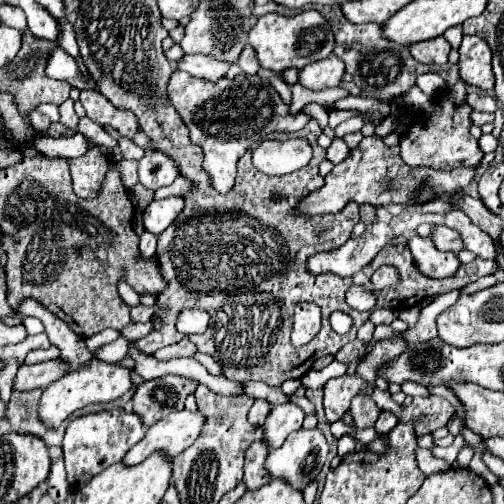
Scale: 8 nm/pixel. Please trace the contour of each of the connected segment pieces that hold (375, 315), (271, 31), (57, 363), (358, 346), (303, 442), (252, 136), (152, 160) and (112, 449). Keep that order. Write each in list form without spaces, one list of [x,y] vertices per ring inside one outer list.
[[[382,308],[382,310],[374,310],[372,312],[372,316],[370,316],[370,320],[374,322],[374,324],[392,324],[392,320],[396,318],[396,314],[392,312],[392,310],[388,310],[388,308]]]
[[[304,10],[296,16],[280,16],[280,14],[264,14],[256,20],[248,34],[248,42],[258,52],[260,66],[274,72],[284,72],[286,68],[302,70],[310,62],[328,58],[334,52],[334,32],[328,20],[316,10]]]
[[[64,358],[38,362],[32,366],[20,366],[14,378],[14,388],[32,390],[32,388],[46,388],[50,382],[62,378],[68,372],[68,364]]]
[[[354,340],[336,354],[336,360],[342,364],[354,364],[354,362],[360,362],[364,356],[366,356],[366,342]]]
[[[314,428],[292,432],[278,450],[272,450],[266,460],[266,470],[272,478],[284,478],[294,488],[302,490],[308,482],[318,478],[328,456],[328,442],[324,434]]]
[[[176,70],[168,82],[168,98],[188,126],[194,144],[202,146],[206,154],[204,170],[212,176],[212,186],[220,194],[226,194],[234,186],[236,162],[248,148],[272,132],[298,132],[308,122],[306,114],[288,112],[286,104],[268,80],[250,74],[240,74],[232,80],[220,78],[216,84],[210,84],[208,80]]]
[[[146,150],[138,166],[140,184],[152,190],[172,184],[178,178],[178,174],[180,170],[176,168],[176,160],[172,160],[172,156],[164,156],[164,152]]]
[[[124,408],[102,410],[102,412],[94,412],[94,414],[86,414],[86,416],[78,416],[78,418],[70,420],[70,424],[64,432],[64,442],[62,442],[64,464],[66,464],[70,486],[78,490],[92,476],[106,470],[110,464],[120,462],[126,456],[126,452],[136,442],[142,440],[144,432],[146,432],[146,428],[144,428],[140,416],[136,416],[136,412],[126,412]]]

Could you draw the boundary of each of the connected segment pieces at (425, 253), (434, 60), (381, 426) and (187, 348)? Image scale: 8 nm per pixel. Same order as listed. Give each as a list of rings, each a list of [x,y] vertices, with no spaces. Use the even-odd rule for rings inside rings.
[[[414,234],[412,238],[408,238],[408,246],[416,260],[418,270],[426,276],[446,278],[446,276],[452,276],[456,272],[456,268],[460,266],[460,260],[454,252],[438,250],[434,246],[432,238],[428,238],[428,236]]]
[[[444,36],[436,38],[436,40],[426,40],[420,44],[412,44],[410,46],[412,56],[418,62],[424,64],[446,64],[448,62],[448,52],[450,52],[450,44]]]
[[[389,411],[380,413],[380,416],[375,424],[375,429],[379,433],[389,433],[398,423],[397,417]]]
[[[182,340],[178,344],[172,344],[172,346],[166,346],[166,348],[160,348],[154,356],[158,360],[168,360],[168,358],[194,358],[194,354],[198,352],[196,346],[190,342],[190,340]]]

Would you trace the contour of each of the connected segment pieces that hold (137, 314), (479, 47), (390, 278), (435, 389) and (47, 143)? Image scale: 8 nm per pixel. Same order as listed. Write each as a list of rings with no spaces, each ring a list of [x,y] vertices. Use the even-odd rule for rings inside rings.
[[[140,304],[140,306],[132,308],[132,312],[130,312],[130,318],[132,318],[132,322],[148,322],[148,320],[152,318],[152,314],[154,314],[156,310],[156,305],[152,307],[146,307]]]
[[[464,36],[460,44],[460,78],[478,86],[486,92],[494,88],[494,72],[492,72],[492,52],[484,38],[480,36]]]
[[[382,266],[382,268],[378,268],[378,270],[374,272],[374,276],[372,276],[372,288],[374,288],[374,290],[382,290],[382,288],[388,288],[388,286],[396,284],[396,280],[398,280],[396,268],[392,268],[392,266]]]
[[[440,385],[440,386],[427,386],[427,388],[429,389],[430,393],[432,395],[439,395],[443,398],[445,398],[446,400],[450,401],[450,403],[455,407],[456,409],[456,415],[458,416],[458,418],[461,421],[462,425],[465,425],[465,417],[464,417],[464,408],[463,405],[461,404],[461,402],[459,401],[459,399],[455,396],[454,392],[444,386],[444,385]]]
[[[37,135],[33,141],[34,147],[39,152],[46,152],[48,156],[62,156],[62,158],[78,158],[86,154],[84,138],[81,137],[60,137]]]

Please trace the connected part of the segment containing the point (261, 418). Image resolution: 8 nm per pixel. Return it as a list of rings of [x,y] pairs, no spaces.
[[[254,400],[252,408],[250,408],[250,414],[248,414],[250,424],[254,424],[254,426],[264,426],[268,412],[270,412],[270,404],[268,404],[268,402],[264,402],[264,400]]]

